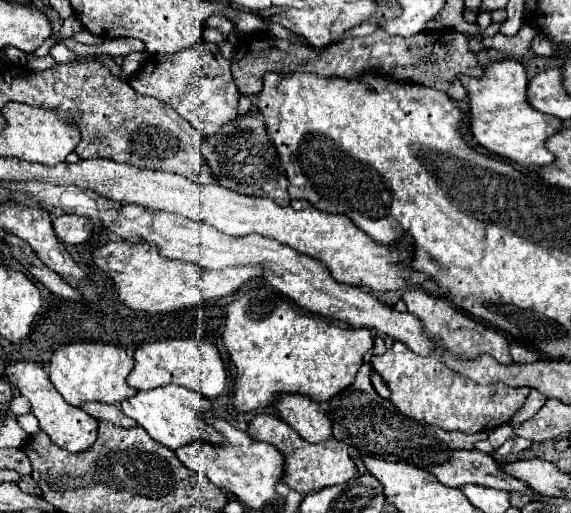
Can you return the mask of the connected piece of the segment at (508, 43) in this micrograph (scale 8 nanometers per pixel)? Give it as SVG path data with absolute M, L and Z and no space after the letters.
M527 23L519 29L519 33L515 37L505 37L501 33L497 33L495 37L485 37L481 43L487 49L497 49L505 55L525 55L531 47L531 41L537 37L539 31L533 31L533 27L529 27Z

